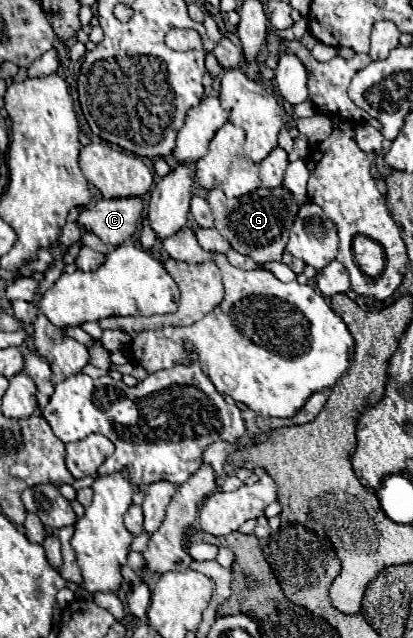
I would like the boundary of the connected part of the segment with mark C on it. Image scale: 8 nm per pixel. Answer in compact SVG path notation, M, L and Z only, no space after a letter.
M101 198L93 208L79 212L79 224L97 234L105 244L119 246L131 238L143 214L141 198Z

